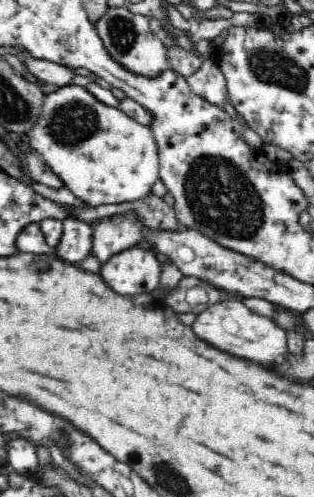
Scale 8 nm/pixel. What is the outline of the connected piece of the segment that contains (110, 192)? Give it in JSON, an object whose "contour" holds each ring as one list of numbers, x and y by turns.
{"contour":[[68,84,46,94,42,115,27,135,29,149,38,150,48,166,62,176,64,186,88,205,124,203,146,197,160,178,158,146,149,126,100,102,84,86]]}

